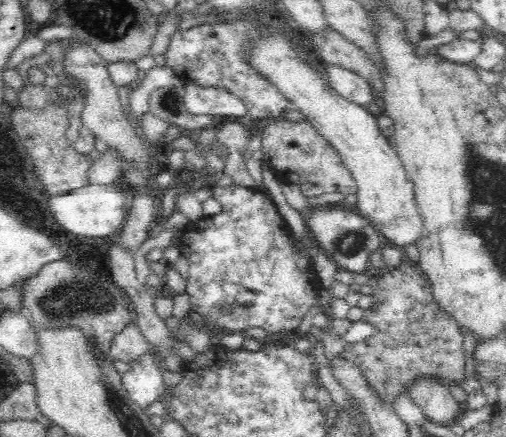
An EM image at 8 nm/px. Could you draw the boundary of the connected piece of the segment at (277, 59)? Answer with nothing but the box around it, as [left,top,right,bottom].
[251,41,424,252]

